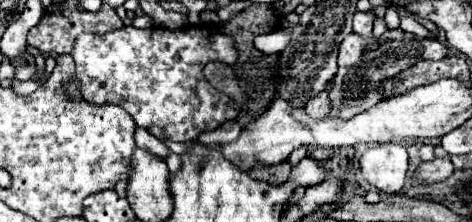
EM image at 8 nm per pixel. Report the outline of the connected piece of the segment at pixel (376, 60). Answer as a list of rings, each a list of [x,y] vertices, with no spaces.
[[[403,29],[387,31],[381,39],[377,37],[359,37],[357,33],[351,33],[345,37],[345,41],[339,45],[339,71],[333,79],[329,101],[331,111],[329,117],[349,119],[363,111],[369,111],[377,103],[383,101],[383,79],[395,77],[401,71],[409,69],[421,59],[443,59],[447,55],[447,49],[437,39],[419,39],[411,33],[405,33]]]

